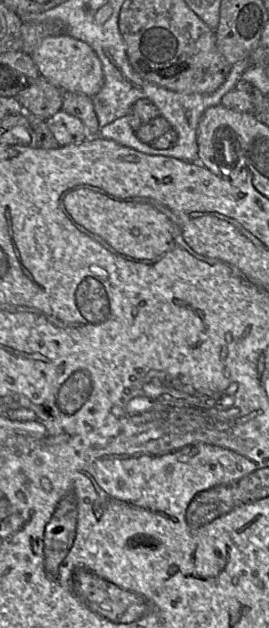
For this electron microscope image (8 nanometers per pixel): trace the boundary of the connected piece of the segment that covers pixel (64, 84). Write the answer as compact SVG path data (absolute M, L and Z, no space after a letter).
M69 35L45 38L31 54L40 76L65 92L93 97L103 86L102 64L95 51L85 42Z

